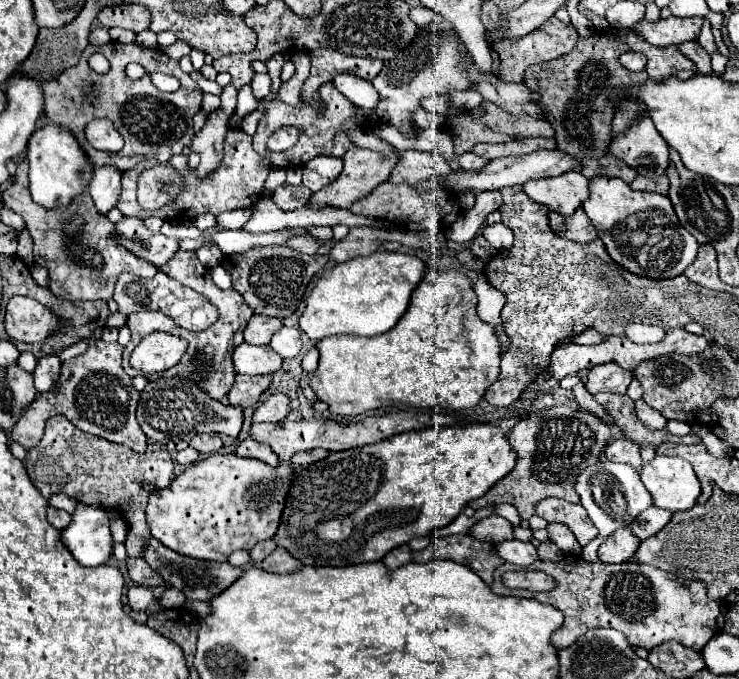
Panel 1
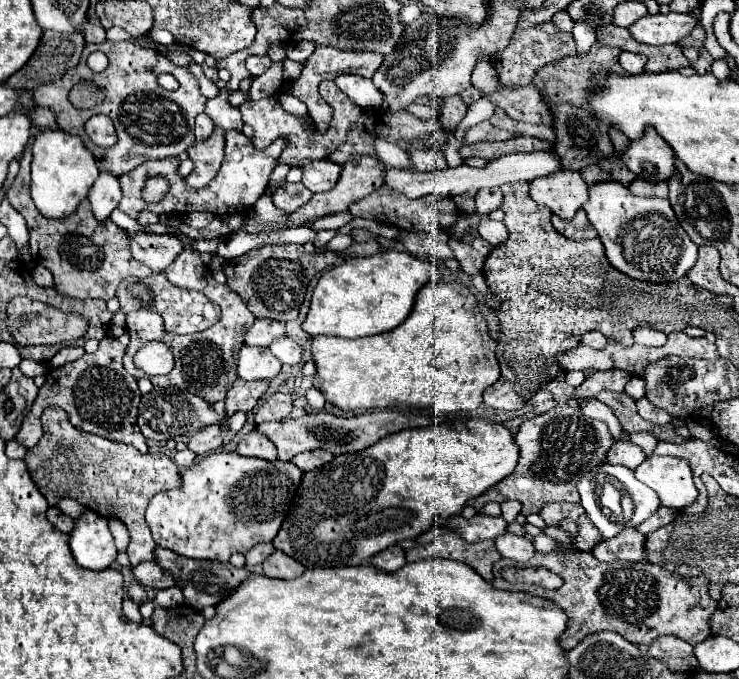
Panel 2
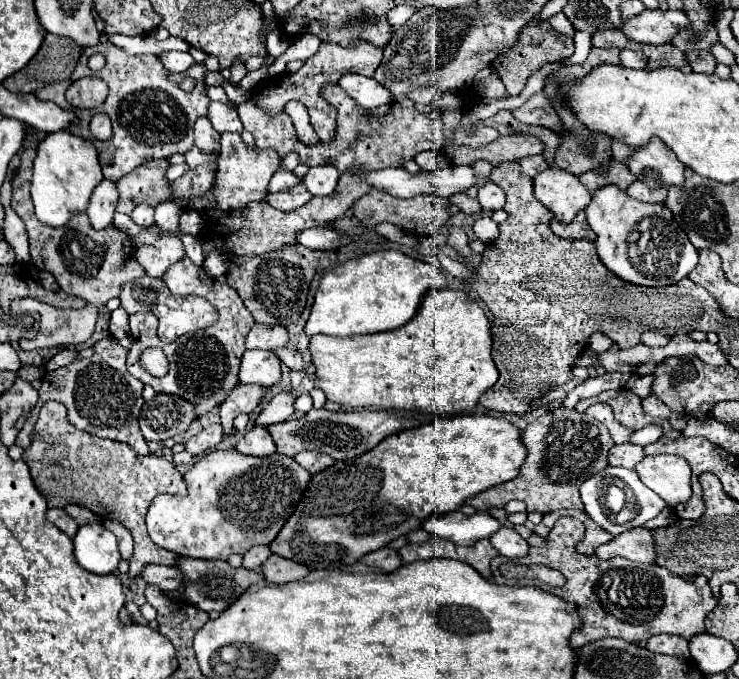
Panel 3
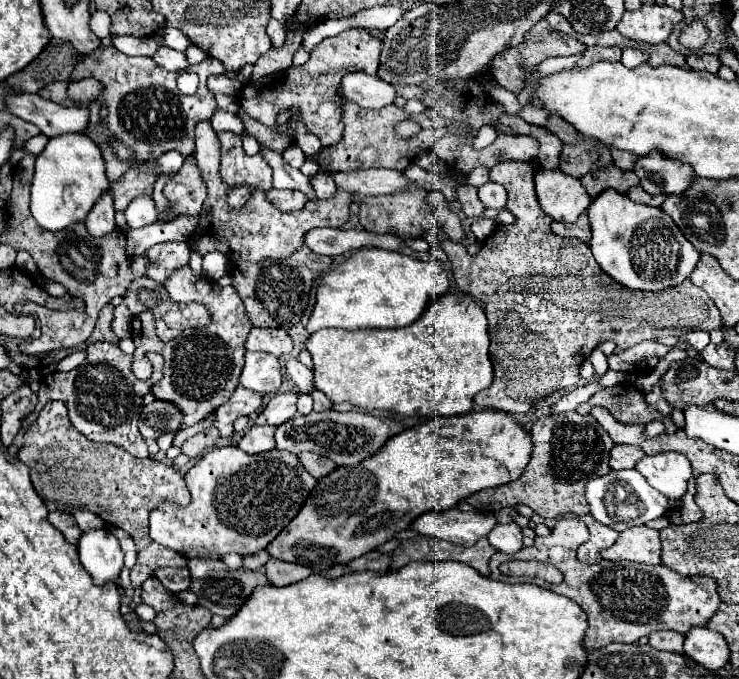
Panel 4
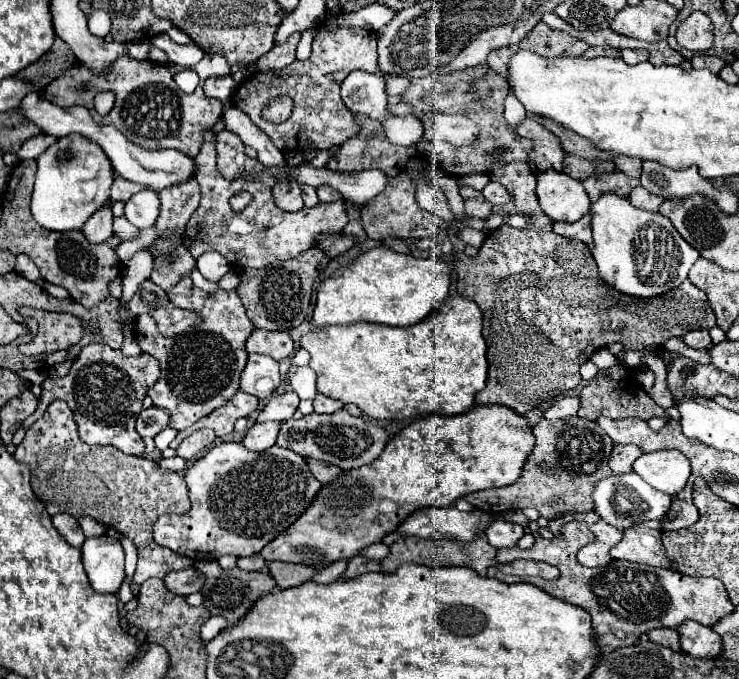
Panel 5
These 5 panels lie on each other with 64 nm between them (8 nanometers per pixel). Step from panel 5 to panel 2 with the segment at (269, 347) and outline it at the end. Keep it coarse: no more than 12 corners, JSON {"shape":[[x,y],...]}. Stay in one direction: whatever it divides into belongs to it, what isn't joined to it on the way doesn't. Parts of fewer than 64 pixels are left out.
{"shape":[[256,320],[246,332],[246,346],[268,348],[282,338],[282,322]]}

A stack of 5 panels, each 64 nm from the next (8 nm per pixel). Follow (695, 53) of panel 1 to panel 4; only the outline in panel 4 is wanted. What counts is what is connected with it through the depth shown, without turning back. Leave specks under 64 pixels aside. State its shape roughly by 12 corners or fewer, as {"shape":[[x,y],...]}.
{"shape":[[692,54],[686,62],[692,70],[716,74],[722,66],[712,54]]}

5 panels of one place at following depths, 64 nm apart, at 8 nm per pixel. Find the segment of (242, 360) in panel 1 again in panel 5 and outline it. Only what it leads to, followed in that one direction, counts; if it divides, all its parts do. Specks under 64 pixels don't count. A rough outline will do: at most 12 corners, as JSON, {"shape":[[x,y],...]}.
{"shape":[[250,354],[240,390],[270,398],[280,386],[278,362]]}

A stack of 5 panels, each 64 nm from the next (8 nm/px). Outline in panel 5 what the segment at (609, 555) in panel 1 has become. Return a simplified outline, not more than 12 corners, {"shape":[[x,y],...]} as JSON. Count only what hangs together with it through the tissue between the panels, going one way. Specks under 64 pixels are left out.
{"shape":[[628,528],[610,556],[658,568],[674,568],[660,530]]}

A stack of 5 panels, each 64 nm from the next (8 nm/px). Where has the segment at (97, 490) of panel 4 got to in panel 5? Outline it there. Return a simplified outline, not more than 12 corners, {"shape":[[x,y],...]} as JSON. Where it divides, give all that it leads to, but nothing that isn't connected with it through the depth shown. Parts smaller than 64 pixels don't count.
{"shape":[[66,402],[14,460],[50,516],[90,516],[130,538],[136,584],[194,560],[152,538],[190,510],[184,478],[80,442]]}

